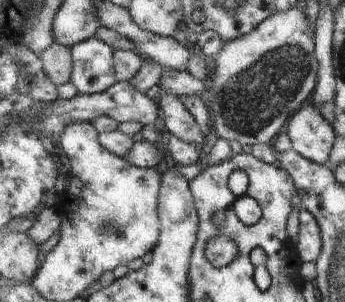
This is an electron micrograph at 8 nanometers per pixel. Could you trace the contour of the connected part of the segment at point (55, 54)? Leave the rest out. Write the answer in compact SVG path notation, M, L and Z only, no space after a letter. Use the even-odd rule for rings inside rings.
M54 42L39 54L45 73L56 86L72 81L72 49L66 45Z

